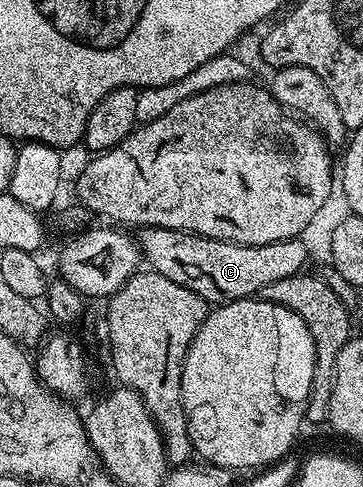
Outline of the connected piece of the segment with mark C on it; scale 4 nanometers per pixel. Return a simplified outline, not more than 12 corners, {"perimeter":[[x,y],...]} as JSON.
{"perimeter":[[142,227],[153,272],[214,307],[261,294],[306,261],[298,239],[238,245]]}

